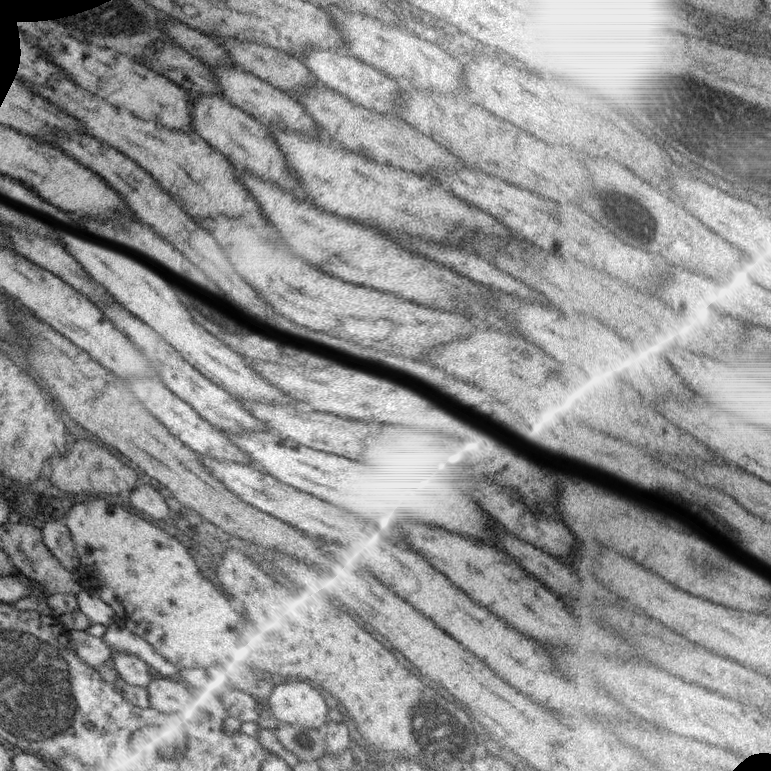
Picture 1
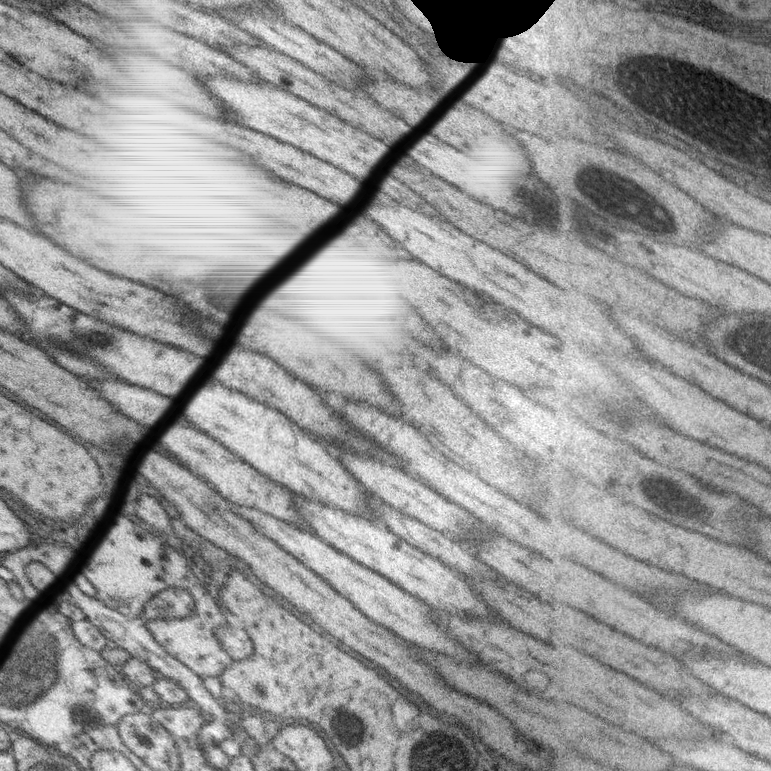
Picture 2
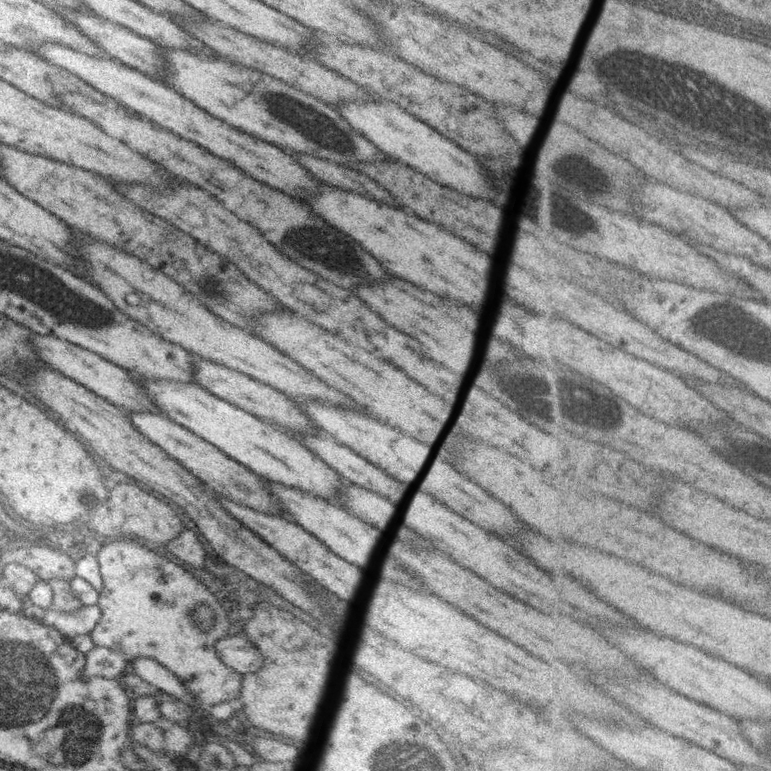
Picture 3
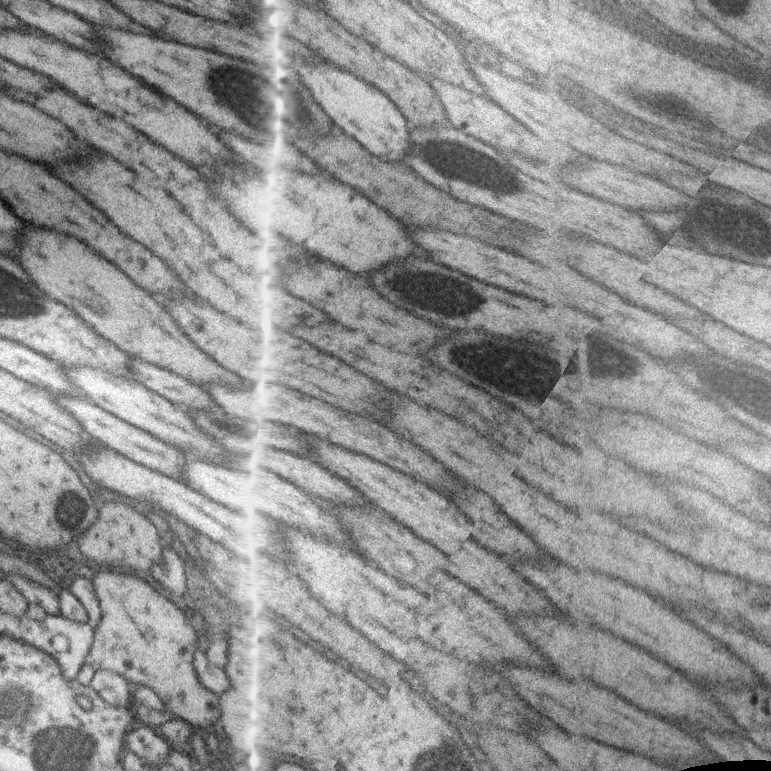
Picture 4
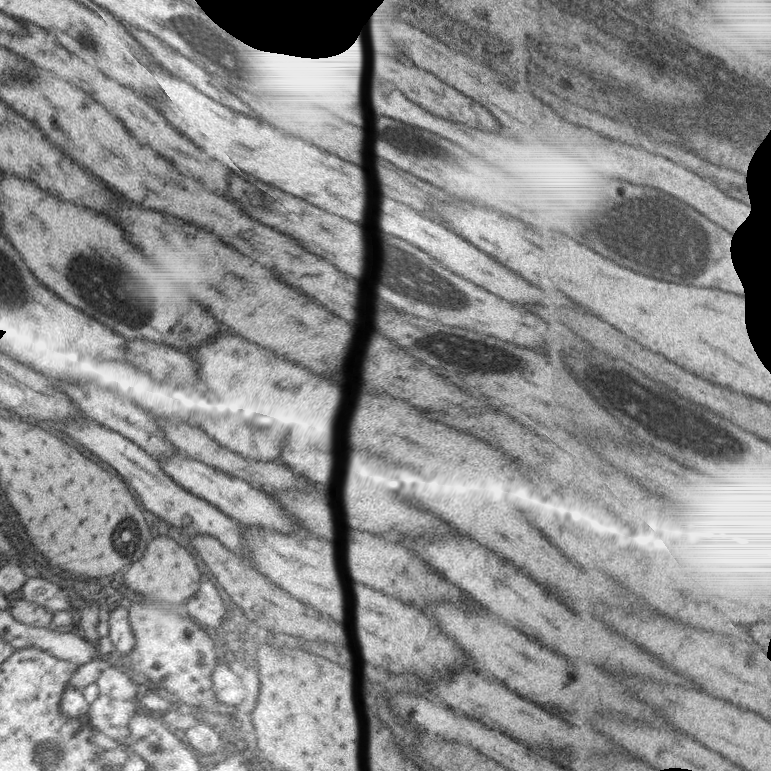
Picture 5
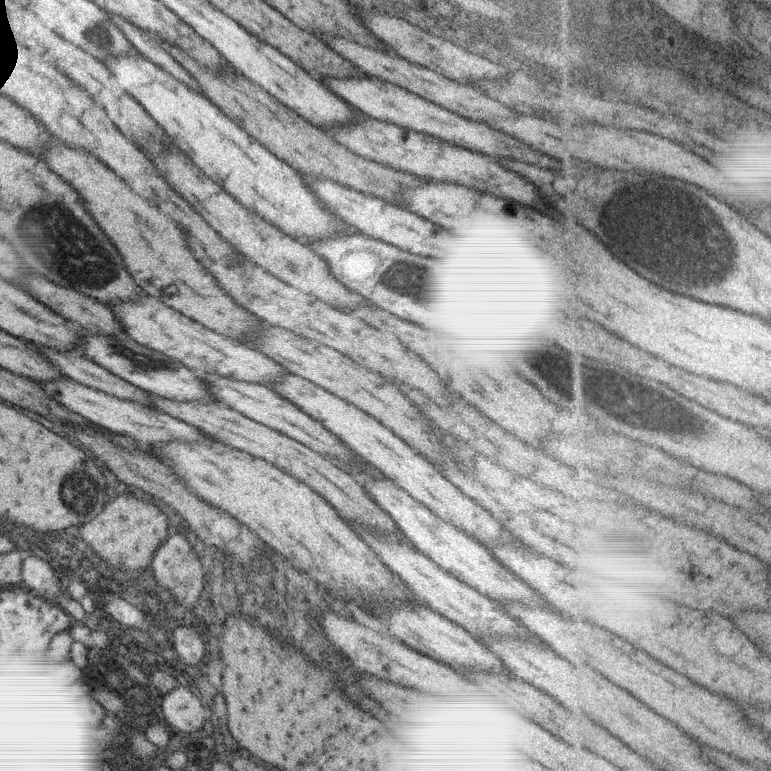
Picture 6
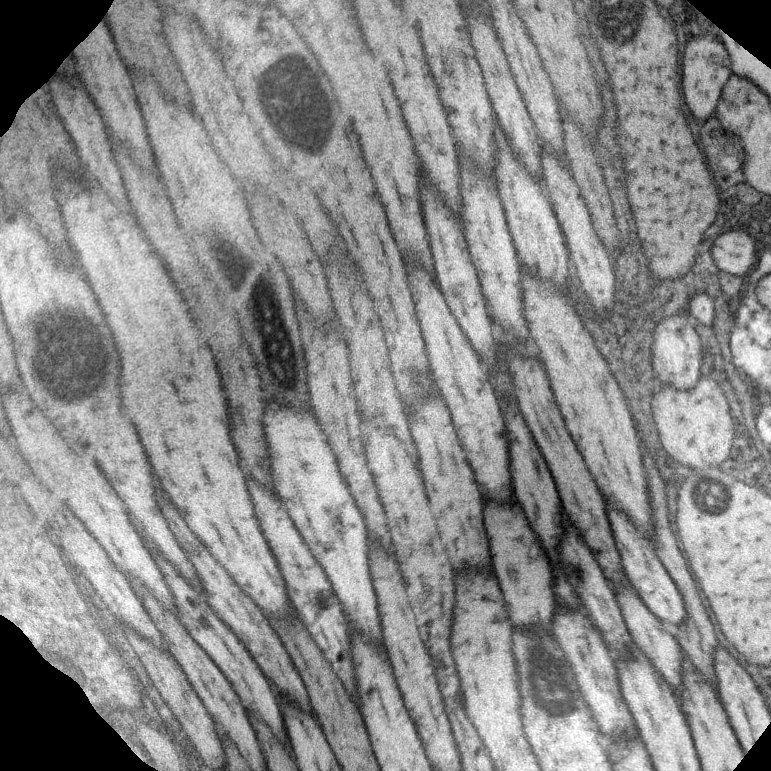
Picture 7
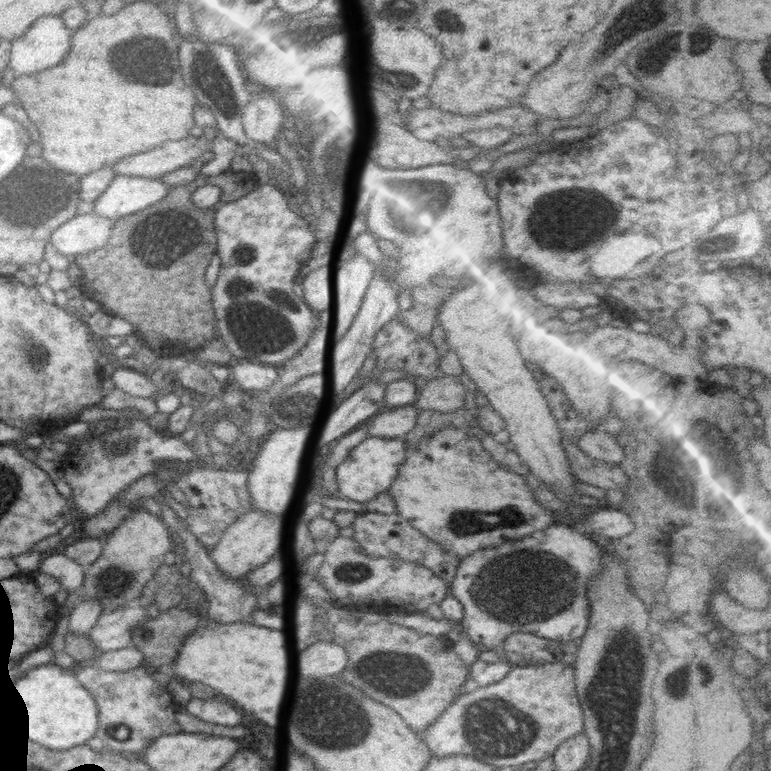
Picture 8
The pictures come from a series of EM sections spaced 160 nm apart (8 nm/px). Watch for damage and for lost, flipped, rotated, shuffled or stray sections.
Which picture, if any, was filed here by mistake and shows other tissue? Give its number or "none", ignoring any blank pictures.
8

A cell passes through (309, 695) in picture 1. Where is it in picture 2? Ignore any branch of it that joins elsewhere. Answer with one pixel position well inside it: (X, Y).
(301, 745)

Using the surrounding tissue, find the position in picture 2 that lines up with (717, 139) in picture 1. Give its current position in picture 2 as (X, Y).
(728, 131)

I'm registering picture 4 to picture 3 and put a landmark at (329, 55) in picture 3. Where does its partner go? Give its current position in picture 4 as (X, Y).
(332, 45)

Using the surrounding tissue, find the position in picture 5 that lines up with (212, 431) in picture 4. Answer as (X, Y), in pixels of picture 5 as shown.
(249, 431)

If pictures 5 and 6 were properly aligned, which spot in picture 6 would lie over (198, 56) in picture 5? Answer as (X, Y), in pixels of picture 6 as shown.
(214, 80)

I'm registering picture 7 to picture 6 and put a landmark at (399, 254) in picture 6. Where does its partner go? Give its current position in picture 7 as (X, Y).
(292, 514)

